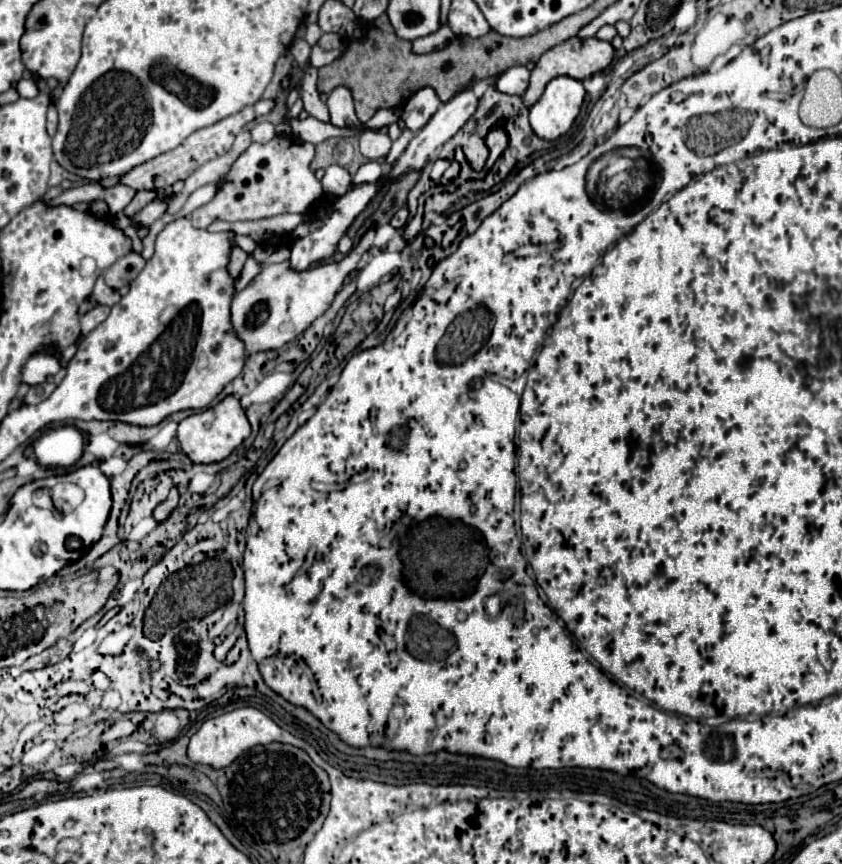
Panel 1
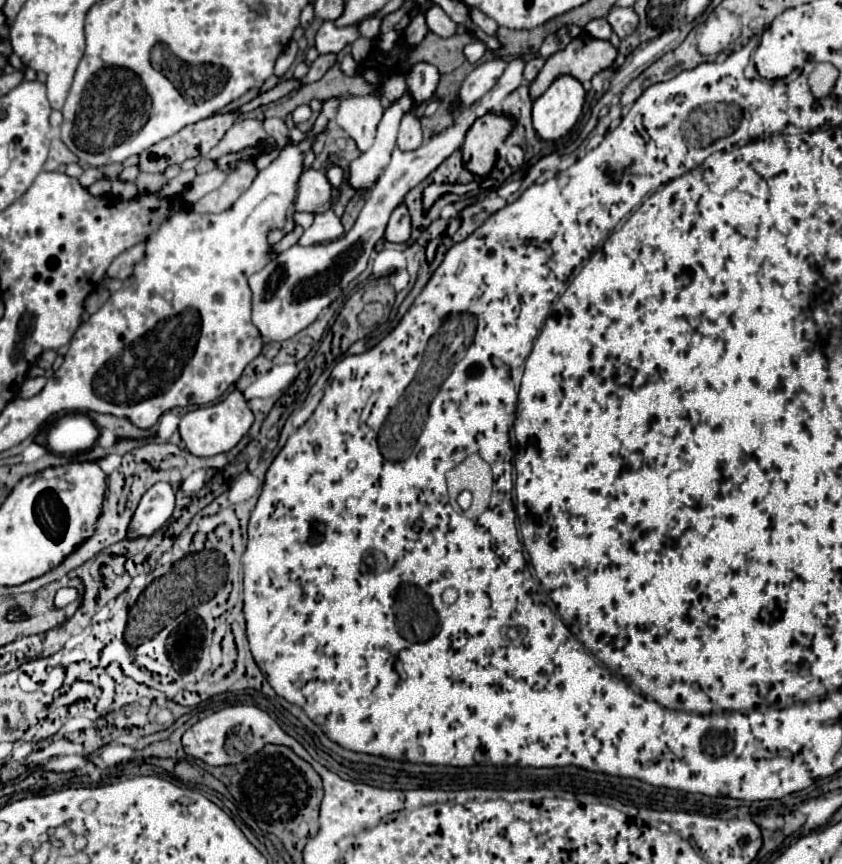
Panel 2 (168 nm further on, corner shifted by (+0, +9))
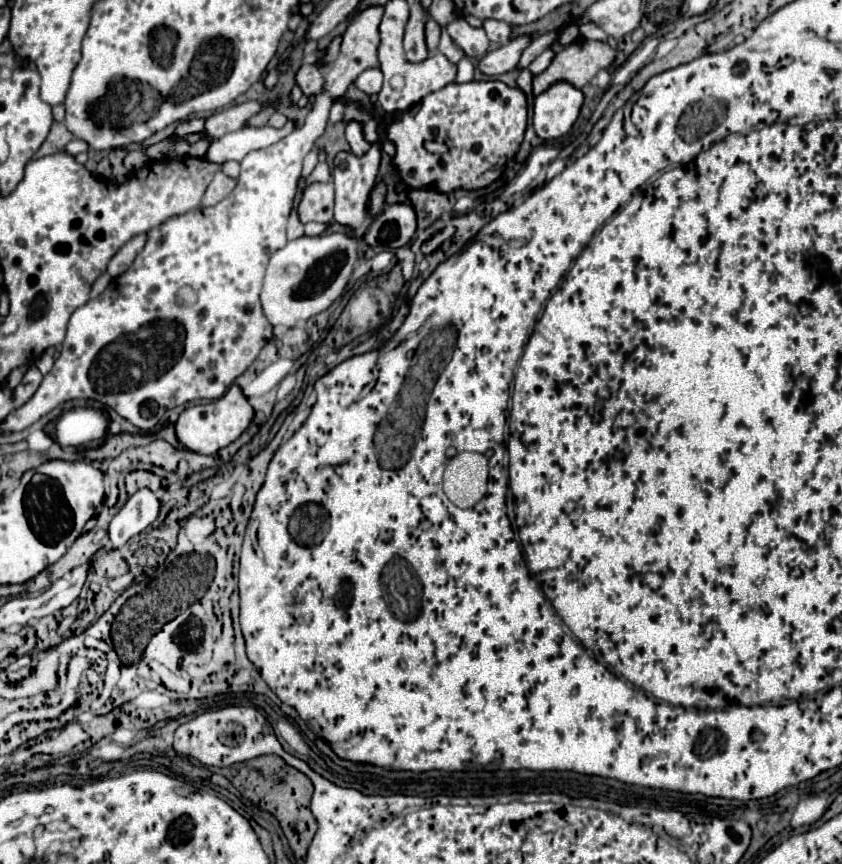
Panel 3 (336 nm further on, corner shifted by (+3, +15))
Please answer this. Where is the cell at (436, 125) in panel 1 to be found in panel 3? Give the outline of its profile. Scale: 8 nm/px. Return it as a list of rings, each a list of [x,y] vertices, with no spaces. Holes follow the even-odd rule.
[[[522,34],[522,36],[516,36],[514,40],[510,40],[508,44],[488,52],[482,62],[480,62],[480,70],[488,76],[498,76],[498,74],[504,74],[508,70],[514,70],[518,66],[518,60],[524,52],[524,48],[532,42],[532,36],[530,34]]]

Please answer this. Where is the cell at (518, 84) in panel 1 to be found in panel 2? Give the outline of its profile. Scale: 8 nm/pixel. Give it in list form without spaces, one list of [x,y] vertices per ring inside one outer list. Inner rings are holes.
[[[533,58],[533,60],[529,60],[529,62],[525,62],[525,70],[523,70],[523,78],[527,80],[527,82],[531,82],[535,76],[537,76],[537,72],[541,70],[541,66],[543,66],[543,58]]]

